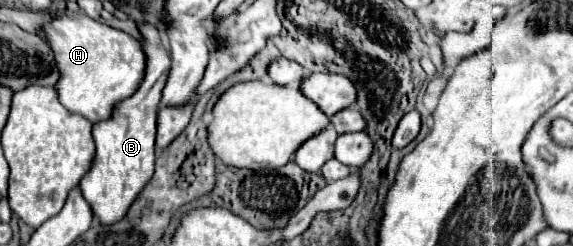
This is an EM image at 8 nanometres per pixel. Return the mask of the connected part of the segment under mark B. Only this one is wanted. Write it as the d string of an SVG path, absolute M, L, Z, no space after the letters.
M134 19L134 21L136 21L136 29L142 35L140 43L146 55L146 69L142 83L134 95L116 103L108 119L92 125L96 155L90 165L92 169L88 169L88 173L80 181L82 195L92 205L94 217L106 225L116 223L120 217L124 217L136 195L142 191L142 187L148 183L148 179L154 173L156 117L158 117L158 105L162 101L162 89L170 73L170 51L164 43L160 29L146 19Z

